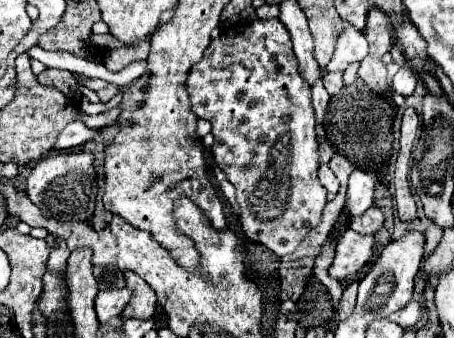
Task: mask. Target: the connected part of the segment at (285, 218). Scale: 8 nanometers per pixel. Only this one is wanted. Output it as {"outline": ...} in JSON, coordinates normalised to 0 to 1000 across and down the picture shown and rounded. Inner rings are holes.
{"outline":[[[564,56],[564,62],[529,62],[520,74],[507,74],[502,86],[493,86],[485,98],[480,115],[467,115],[445,180],[436,180],[414,228],[410,228],[410,275],[423,311],[423,328],[441,346],[467,364],[467,399],[471,399],[471,435],[467,435],[467,464],[476,476],[476,488],[498,512],[498,530],[520,553],[520,595],[529,607],[529,660],[533,678],[542,689],[542,701],[551,713],[577,719],[581,731],[590,731],[595,743],[604,743],[608,754],[639,754],[648,749],[648,737],[661,725],[661,713],[670,707],[670,695],[692,678],[709,642],[709,618],[718,607],[718,559],[705,547],[700,536],[700,488],[705,488],[705,453],[700,453],[700,417],[696,417],[696,393],[692,393],[692,317],[687,317],[687,257],[678,251],[678,240],[670,240],[665,216],[656,210],[656,180],[648,169],[643,151],[643,127],[639,127],[639,98],[621,80],[621,68],[612,56]]]}

